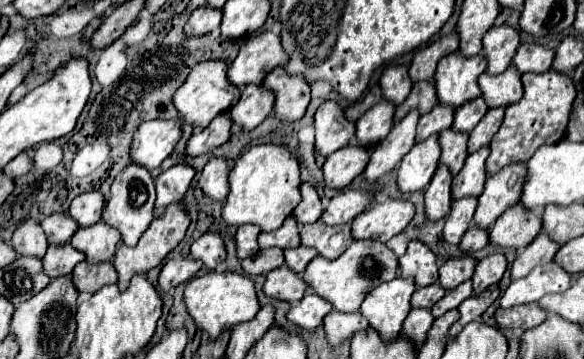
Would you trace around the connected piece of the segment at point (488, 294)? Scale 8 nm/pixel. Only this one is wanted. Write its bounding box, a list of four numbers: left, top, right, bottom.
[449,285,499,337]

